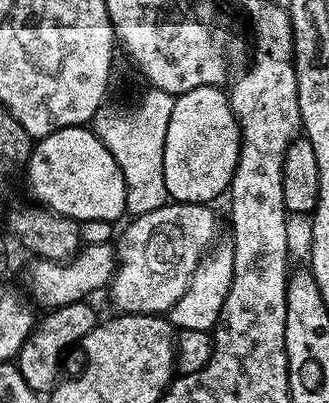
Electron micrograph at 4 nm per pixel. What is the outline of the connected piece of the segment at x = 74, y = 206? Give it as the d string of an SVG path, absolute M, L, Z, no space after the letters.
M92 127L60 128L40 137L33 145L28 163L23 171L29 179L29 192L42 208L66 215L80 222L108 220L117 222L126 215L127 190L119 162L103 146Z

